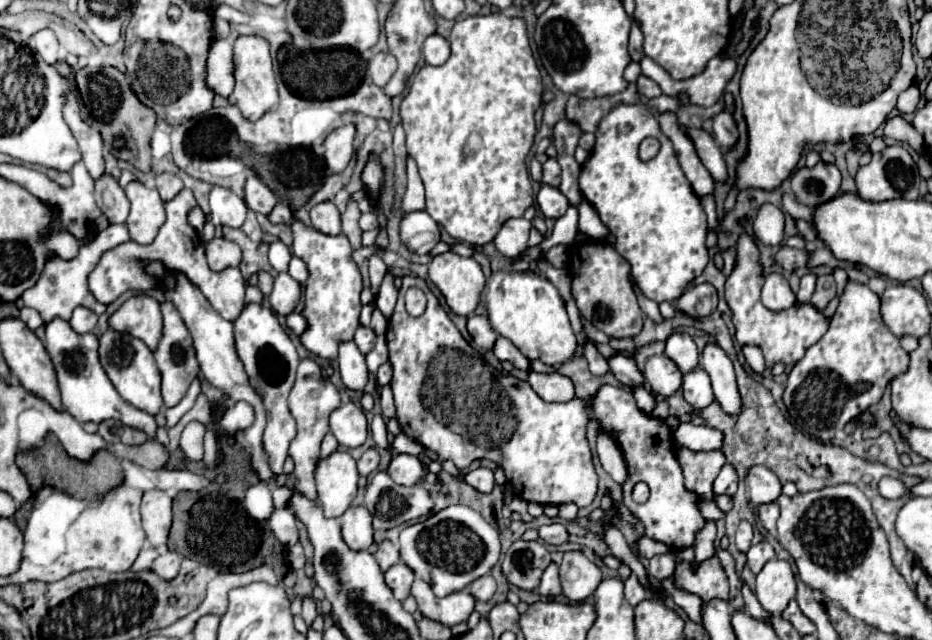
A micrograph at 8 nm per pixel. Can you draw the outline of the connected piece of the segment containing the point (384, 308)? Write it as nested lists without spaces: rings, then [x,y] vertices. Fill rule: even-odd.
[[[387,274],[381,288],[379,288],[379,296],[377,296],[377,308],[383,312],[383,316],[389,320],[393,314],[397,302],[397,288],[393,284],[393,274]]]

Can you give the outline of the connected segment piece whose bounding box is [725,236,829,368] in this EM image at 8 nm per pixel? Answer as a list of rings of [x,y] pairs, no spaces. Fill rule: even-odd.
[[[741,236],[737,242],[737,262],[733,274],[725,282],[725,298],[733,312],[735,336],[739,344],[759,346],[765,356],[765,364],[771,368],[777,362],[795,364],[809,346],[813,346],[829,328],[829,318],[825,318],[815,306],[811,304],[795,304],[793,312],[773,312],[761,304],[761,264],[759,264],[759,250],[749,236]]]

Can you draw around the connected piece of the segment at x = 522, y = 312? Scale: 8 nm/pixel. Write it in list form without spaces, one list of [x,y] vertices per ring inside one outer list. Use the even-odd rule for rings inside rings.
[[[531,270],[491,272],[491,276],[485,282],[481,300],[487,308],[491,328],[499,336],[509,338],[531,360],[541,360],[545,364],[563,364],[573,358],[577,340],[569,326],[565,302],[547,278],[533,274]]]

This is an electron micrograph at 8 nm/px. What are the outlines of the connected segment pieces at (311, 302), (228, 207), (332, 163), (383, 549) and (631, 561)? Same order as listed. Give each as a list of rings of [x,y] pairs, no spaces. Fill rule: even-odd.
[[[279,202],[268,215],[268,219],[272,224],[289,224],[293,228],[293,254],[301,258],[309,268],[303,310],[309,328],[301,334],[301,342],[315,356],[335,360],[337,346],[345,340],[353,340],[353,328],[357,328],[361,312],[359,294],[363,290],[363,280],[357,264],[351,258],[351,244],[343,234],[329,236],[315,230],[313,226],[303,224],[293,216],[291,208],[285,202]]]
[[[215,186],[209,196],[211,206],[211,222],[217,226],[229,226],[229,228],[241,228],[247,216],[245,202],[235,196],[231,190]]]
[[[345,124],[333,130],[325,140],[325,162],[333,172],[345,170],[353,156],[353,140],[355,140],[355,124]]]
[[[385,540],[383,544],[379,544],[379,550],[375,552],[375,560],[377,560],[381,572],[387,572],[393,564],[397,564],[401,560],[401,556],[399,556],[397,546],[393,542]]]
[[[609,526],[609,528],[605,530],[605,542],[607,542],[607,546],[611,548],[613,556],[617,556],[623,564],[631,566],[631,570],[633,570],[633,574],[637,574],[639,582],[641,582],[645,588],[649,588],[649,582],[647,582],[647,572],[645,572],[643,564],[639,562],[639,558],[637,558],[637,556],[633,556],[633,552],[629,550],[625,536],[623,536],[617,528]]]

